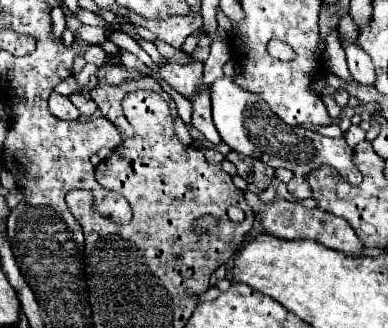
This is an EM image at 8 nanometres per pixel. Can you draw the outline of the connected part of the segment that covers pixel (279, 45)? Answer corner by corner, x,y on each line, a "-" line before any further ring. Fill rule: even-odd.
271,40
269,42
269,54
279,58
279,60
293,60
295,58
295,52
293,50
285,50
285,42
279,42
279,40

